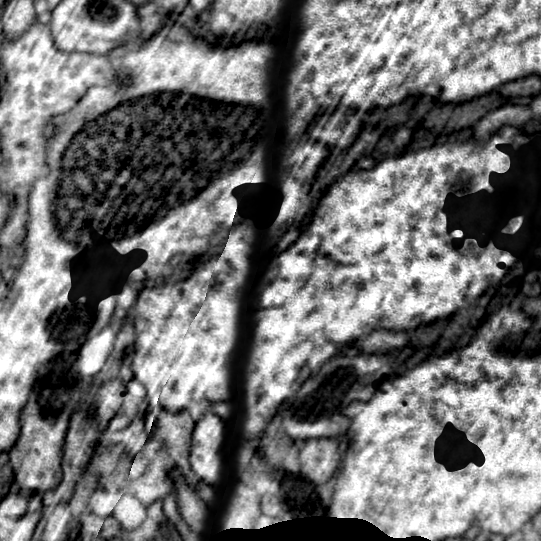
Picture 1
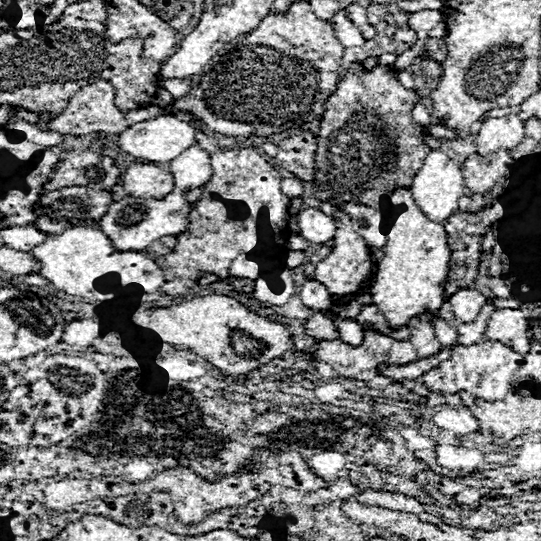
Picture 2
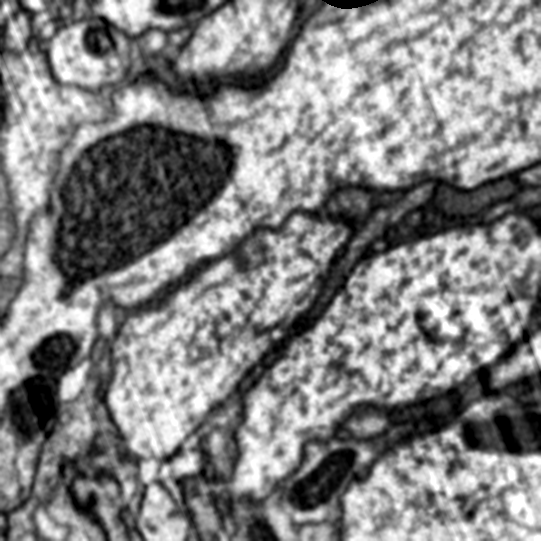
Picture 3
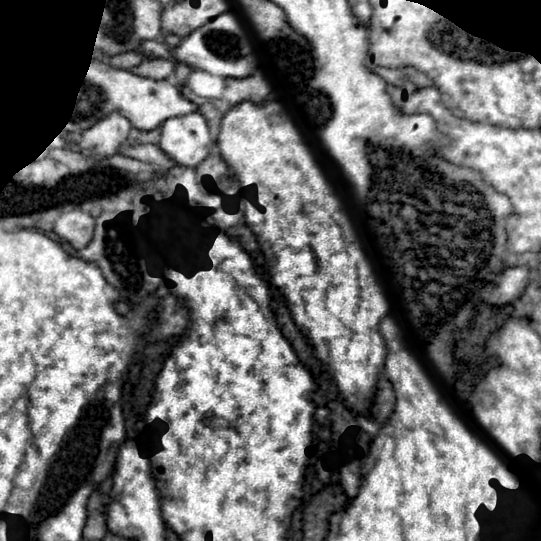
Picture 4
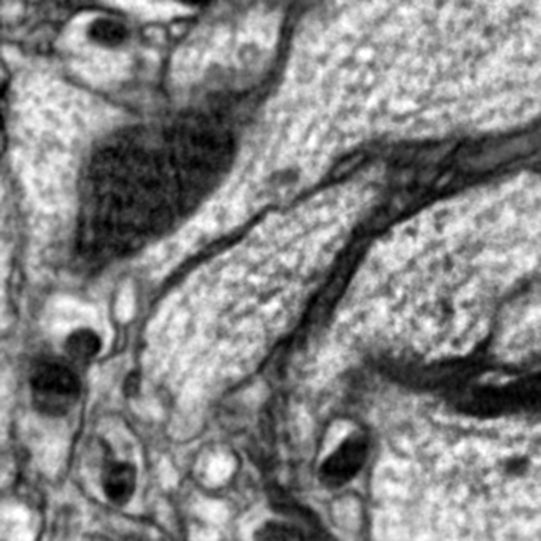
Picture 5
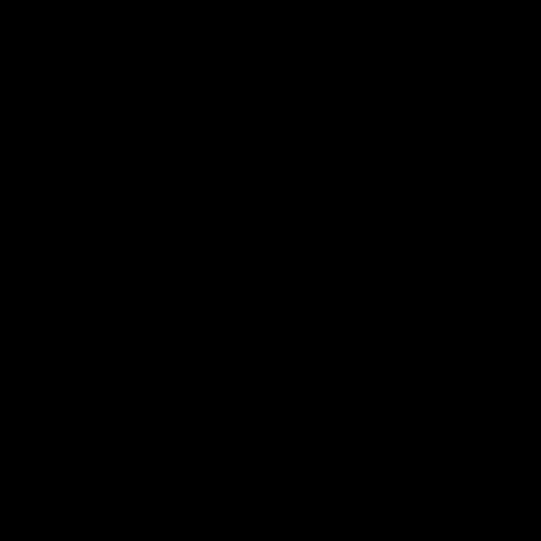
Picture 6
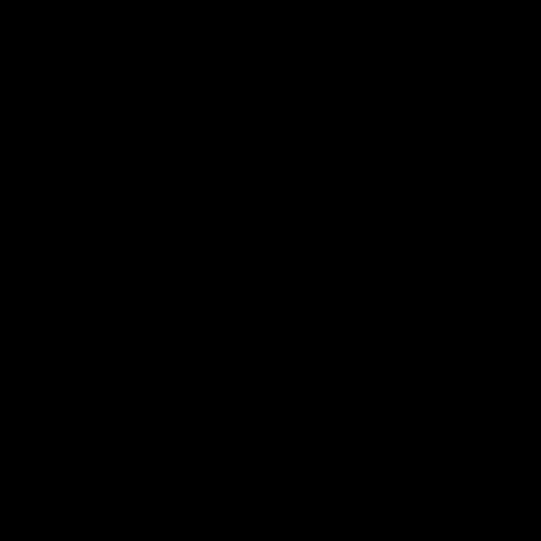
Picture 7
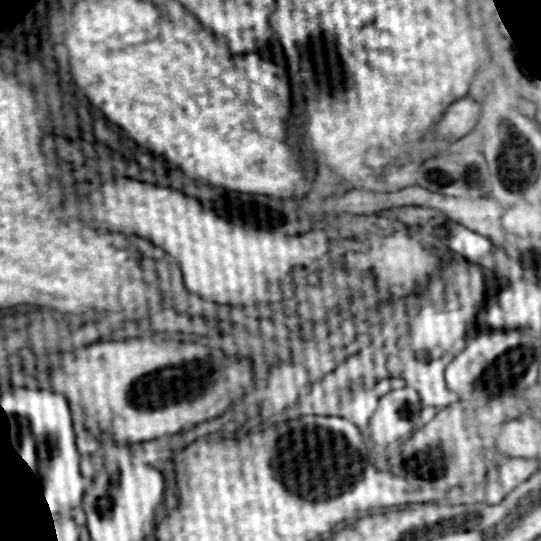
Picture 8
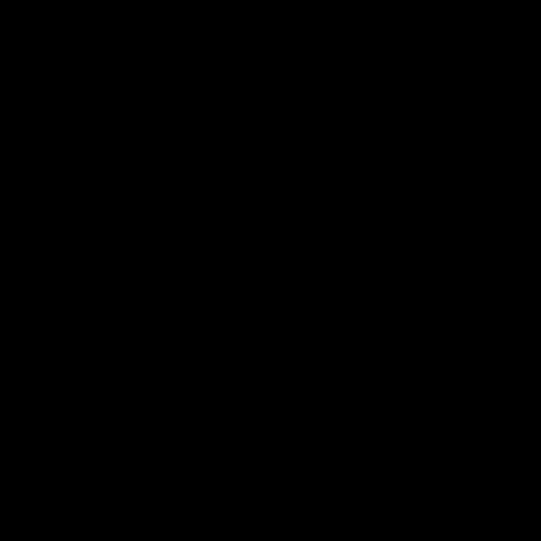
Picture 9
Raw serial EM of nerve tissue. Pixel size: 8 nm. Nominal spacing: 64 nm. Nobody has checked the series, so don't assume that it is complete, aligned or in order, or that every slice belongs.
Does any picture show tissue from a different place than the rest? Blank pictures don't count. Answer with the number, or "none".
2

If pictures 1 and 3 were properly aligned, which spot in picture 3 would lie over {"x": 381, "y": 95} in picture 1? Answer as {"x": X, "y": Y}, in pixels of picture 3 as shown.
{"x": 396, "y": 182}

